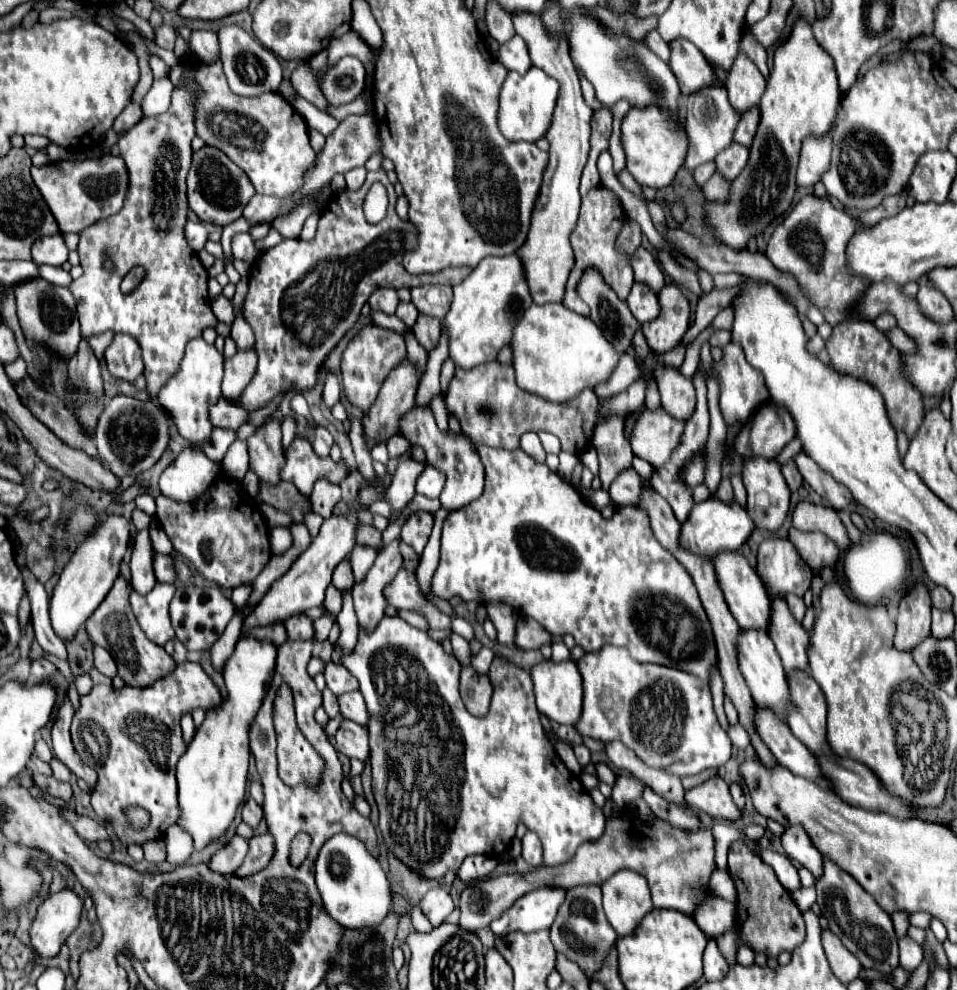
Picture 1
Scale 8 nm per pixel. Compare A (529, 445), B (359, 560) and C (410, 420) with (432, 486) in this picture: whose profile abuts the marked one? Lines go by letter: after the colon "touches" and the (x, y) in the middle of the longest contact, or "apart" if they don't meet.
A: apart
B: apart
C: touches (442, 474)

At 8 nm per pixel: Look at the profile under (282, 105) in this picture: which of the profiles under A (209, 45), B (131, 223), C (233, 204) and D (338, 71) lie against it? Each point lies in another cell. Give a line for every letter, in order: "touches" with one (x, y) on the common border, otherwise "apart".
A: touches (203, 62)
B: touches (196, 97)
C: touches (235, 165)
D: apart

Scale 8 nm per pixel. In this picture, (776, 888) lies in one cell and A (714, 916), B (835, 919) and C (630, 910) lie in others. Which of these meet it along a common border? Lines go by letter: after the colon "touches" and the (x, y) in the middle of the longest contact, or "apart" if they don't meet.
A: touches (734, 921)
B: apart
C: apart

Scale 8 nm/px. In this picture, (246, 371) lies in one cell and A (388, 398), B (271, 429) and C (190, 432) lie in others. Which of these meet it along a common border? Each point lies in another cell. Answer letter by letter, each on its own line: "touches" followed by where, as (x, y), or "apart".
A: apart
B: apart
C: touches (222, 378)

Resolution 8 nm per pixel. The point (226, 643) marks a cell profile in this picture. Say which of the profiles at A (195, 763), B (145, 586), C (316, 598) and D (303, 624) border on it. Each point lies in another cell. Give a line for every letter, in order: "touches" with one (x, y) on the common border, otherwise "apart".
A: touches (231, 652)
B: apart
C: touches (241, 626)
D: apart

